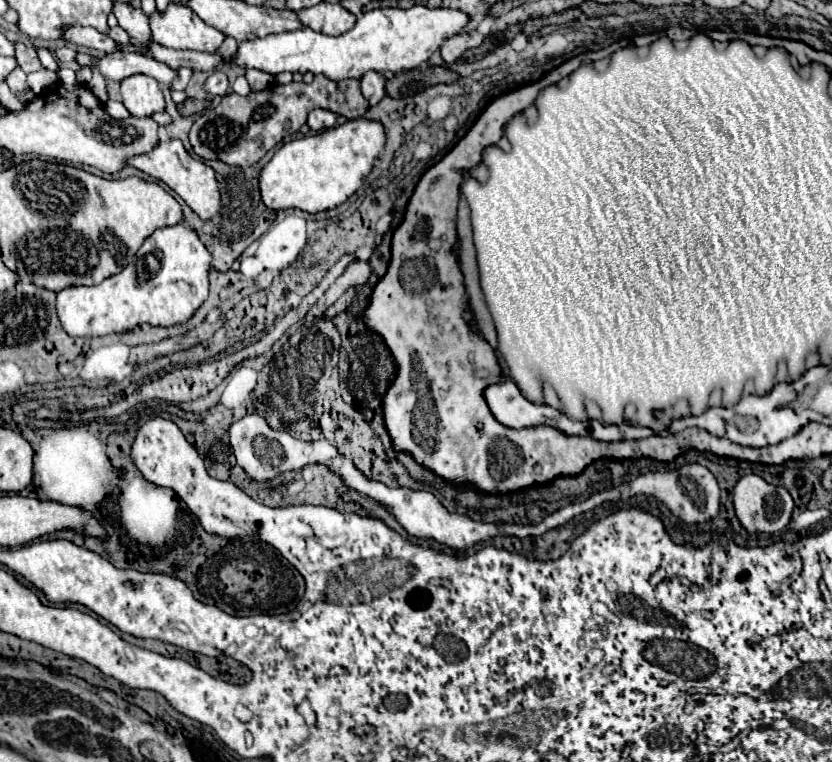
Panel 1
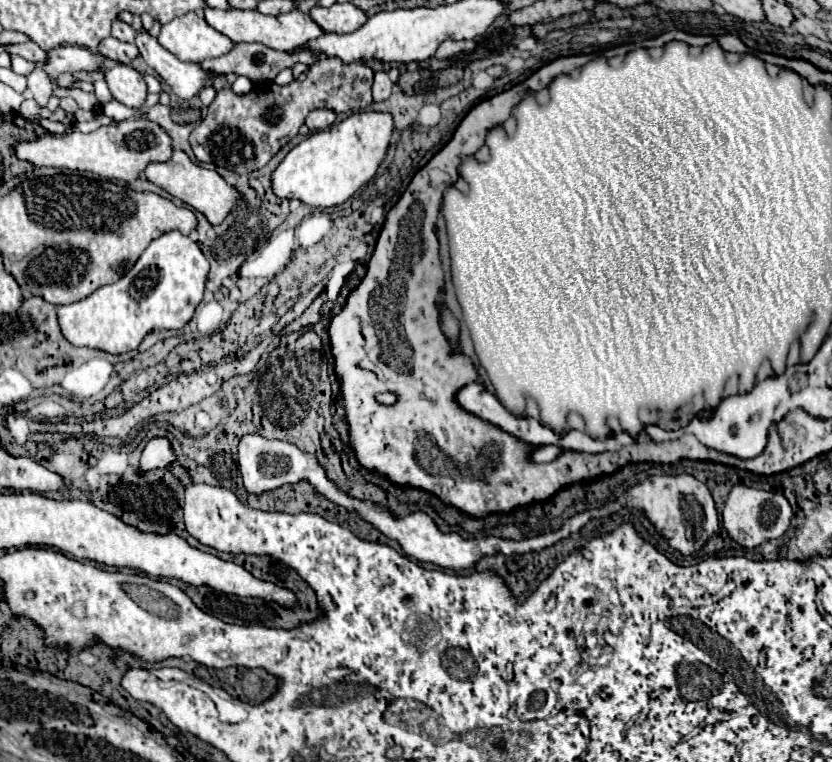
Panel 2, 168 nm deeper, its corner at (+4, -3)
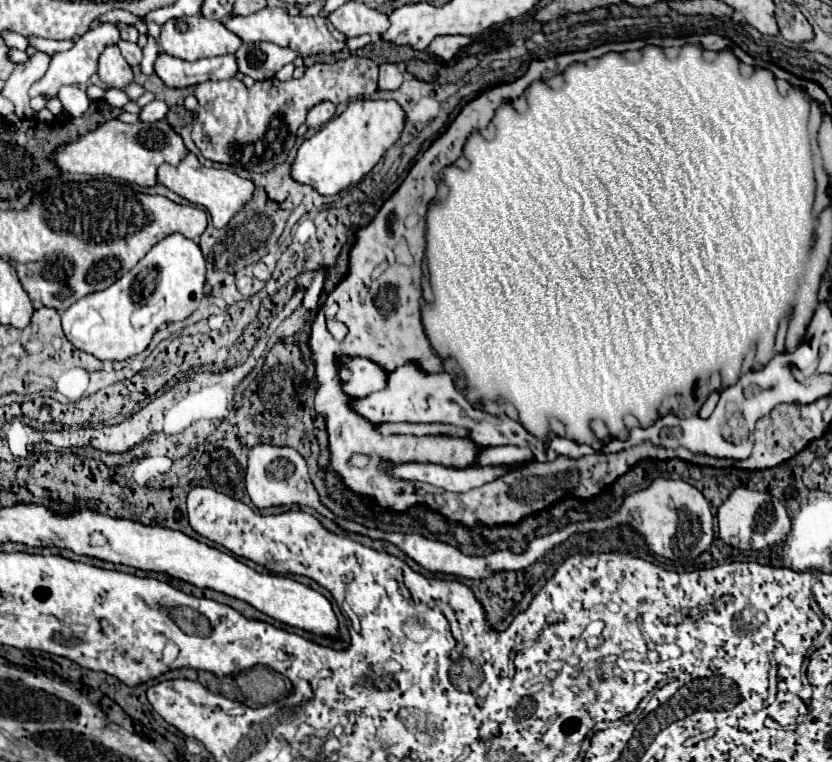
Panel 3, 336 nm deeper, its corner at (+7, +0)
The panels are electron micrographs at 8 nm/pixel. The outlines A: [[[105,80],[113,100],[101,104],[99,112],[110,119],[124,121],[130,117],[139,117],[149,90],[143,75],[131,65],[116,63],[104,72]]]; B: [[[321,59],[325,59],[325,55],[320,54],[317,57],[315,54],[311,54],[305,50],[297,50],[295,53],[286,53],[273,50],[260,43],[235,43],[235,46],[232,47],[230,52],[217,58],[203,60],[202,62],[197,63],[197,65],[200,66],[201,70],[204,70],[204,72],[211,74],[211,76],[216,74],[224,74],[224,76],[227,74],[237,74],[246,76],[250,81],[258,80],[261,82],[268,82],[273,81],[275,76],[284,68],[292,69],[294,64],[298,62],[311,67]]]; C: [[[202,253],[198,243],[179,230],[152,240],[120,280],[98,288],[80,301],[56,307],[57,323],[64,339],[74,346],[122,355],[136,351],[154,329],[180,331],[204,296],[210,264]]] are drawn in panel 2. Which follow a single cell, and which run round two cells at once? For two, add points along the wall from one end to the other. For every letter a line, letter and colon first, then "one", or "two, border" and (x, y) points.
A: two, border (114, 99), (128, 107), (141, 110)
B: one
C: one

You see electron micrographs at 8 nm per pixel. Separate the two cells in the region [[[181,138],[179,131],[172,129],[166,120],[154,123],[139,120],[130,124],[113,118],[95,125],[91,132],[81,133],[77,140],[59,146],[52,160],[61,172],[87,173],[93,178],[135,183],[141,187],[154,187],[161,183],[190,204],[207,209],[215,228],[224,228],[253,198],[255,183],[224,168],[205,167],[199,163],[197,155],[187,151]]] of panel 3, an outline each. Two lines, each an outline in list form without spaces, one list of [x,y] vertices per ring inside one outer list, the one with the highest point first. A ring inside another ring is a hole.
[[[119,118],[95,125],[91,132],[85,131],[77,140],[59,146],[52,160],[61,172],[87,173],[93,178],[108,178],[135,183],[141,187],[158,185],[157,171],[162,163],[177,166],[188,154],[179,131],[172,129],[166,120],[148,123],[125,123]]]
[[[188,152],[177,166],[162,163],[158,168],[157,177],[159,183],[173,191],[177,196],[184,197],[190,204],[197,205],[199,208],[207,209],[216,229],[226,227],[256,192],[255,183],[251,179],[241,177],[237,173],[224,168],[205,167],[205,165],[199,163],[197,155],[192,152]]]

